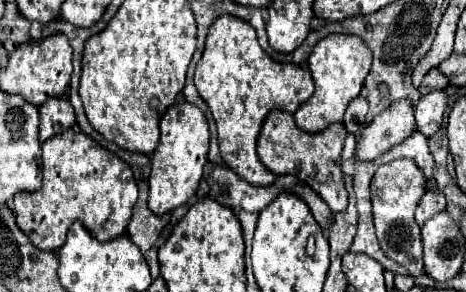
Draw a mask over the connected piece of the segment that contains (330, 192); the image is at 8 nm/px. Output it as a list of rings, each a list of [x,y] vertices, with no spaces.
[[[274,109],[268,113],[258,141],[256,151],[260,161],[274,173],[274,175],[296,175],[298,179],[306,181],[332,209],[332,213],[344,211],[348,205],[348,193],[342,183],[342,167],[340,167],[340,153],[346,137],[344,123],[332,123],[320,133],[306,133],[296,127],[292,113],[284,109]]]

